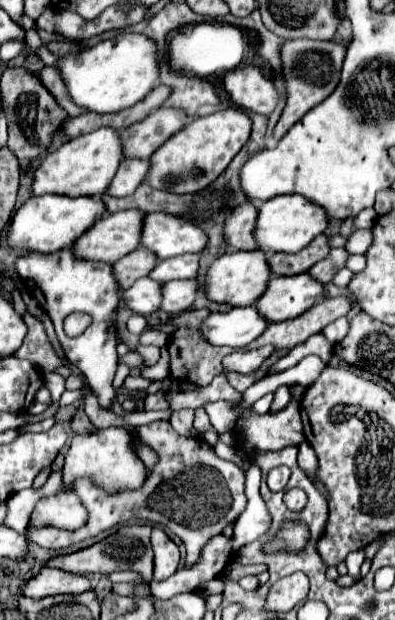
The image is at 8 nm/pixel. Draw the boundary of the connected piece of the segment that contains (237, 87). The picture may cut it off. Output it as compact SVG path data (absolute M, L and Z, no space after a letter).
M244 66L224 76L224 90L244 110L270 114L278 106L280 92L258 66Z

